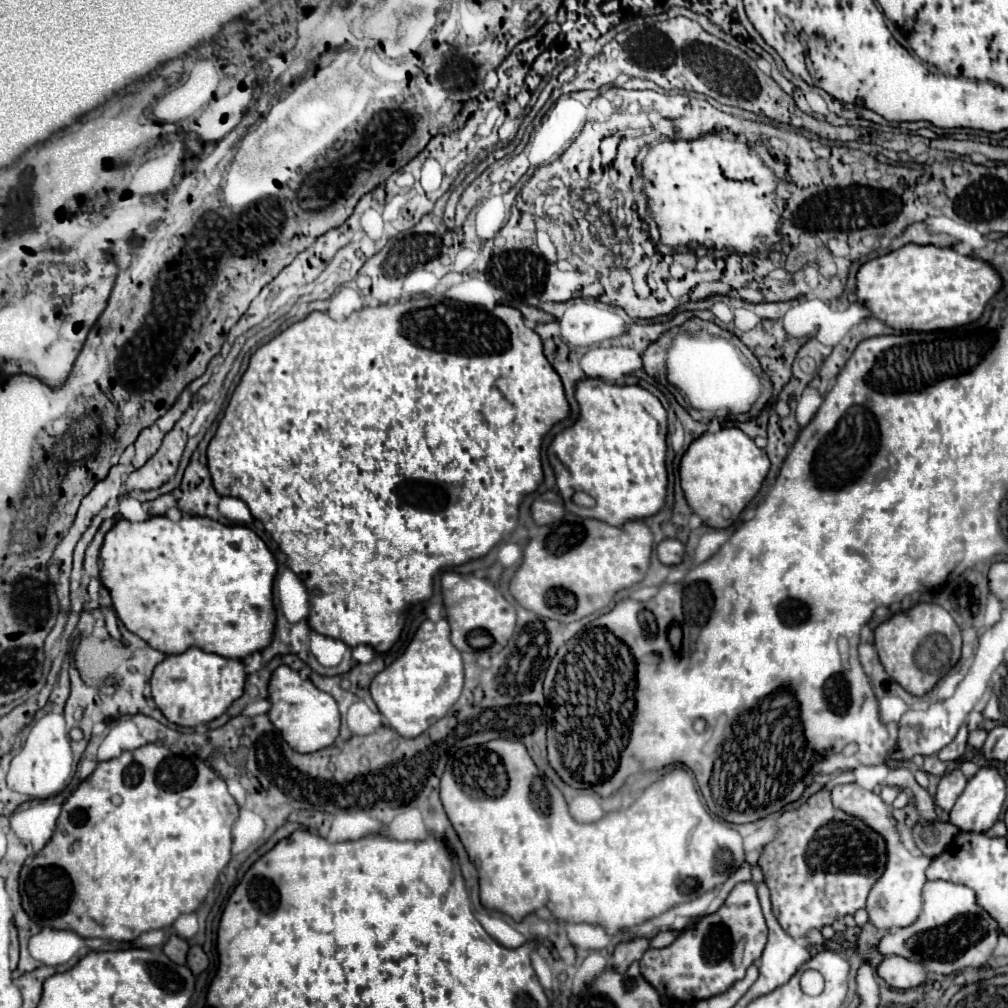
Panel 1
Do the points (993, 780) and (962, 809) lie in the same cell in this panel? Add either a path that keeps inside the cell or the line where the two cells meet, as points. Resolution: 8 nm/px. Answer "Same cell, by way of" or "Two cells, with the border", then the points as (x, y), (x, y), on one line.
Same cell, by way of (978, 798)

